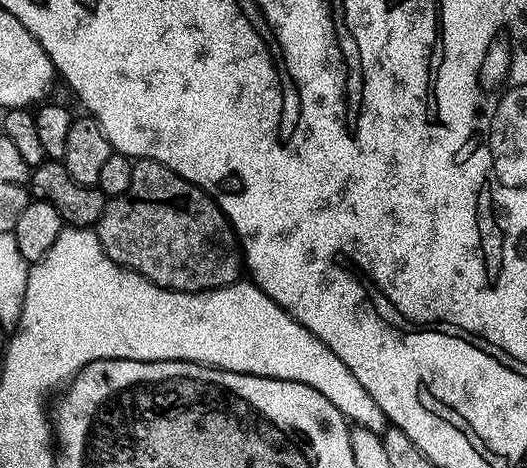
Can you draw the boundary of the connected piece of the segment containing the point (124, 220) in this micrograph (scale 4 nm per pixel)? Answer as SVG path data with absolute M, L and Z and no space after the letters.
M151 158L138 159L130 167L131 179L129 180L129 188L125 188L125 192L121 192L121 196L116 198L107 198L105 208L101 212L97 223L97 233L99 242L103 246L103 251L117 263L119 266L126 266L129 270L135 270L138 274L148 278L153 284L157 284L166 290L183 290L187 294L202 294L205 290L216 290L222 286L227 286L231 282L240 281L241 271L244 269L245 263L241 253L241 247L238 238L235 236L235 229L231 227L227 217L221 212L221 208L216 204L201 187L194 186L189 180L185 180L177 172L173 172L165 164L155 162Z

